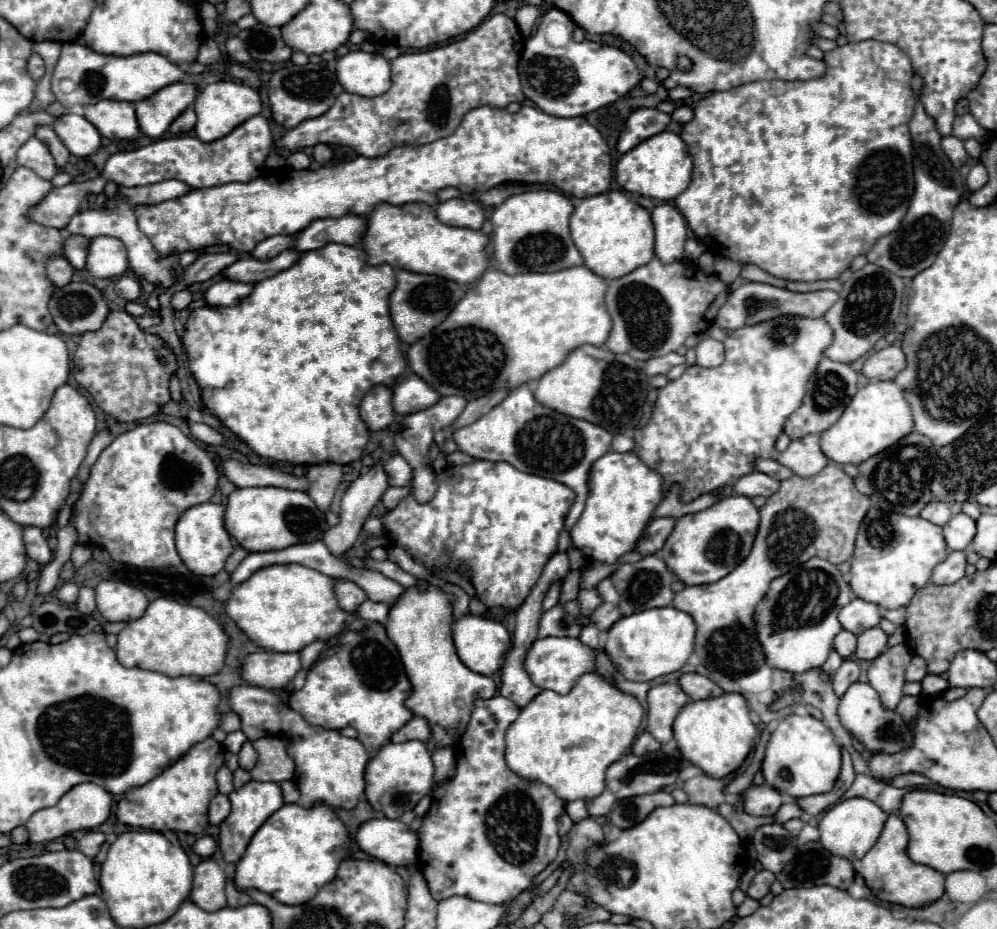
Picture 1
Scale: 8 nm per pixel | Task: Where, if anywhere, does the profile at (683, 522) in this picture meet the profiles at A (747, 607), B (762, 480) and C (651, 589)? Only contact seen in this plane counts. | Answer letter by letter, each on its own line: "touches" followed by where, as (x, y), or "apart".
A: touches (738, 563)
B: touches (742, 494)
C: touches (667, 566)

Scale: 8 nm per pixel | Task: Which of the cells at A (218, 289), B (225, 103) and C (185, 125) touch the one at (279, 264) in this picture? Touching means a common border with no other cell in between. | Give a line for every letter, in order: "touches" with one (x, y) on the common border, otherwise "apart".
A: touches (237, 280)
B: apart
C: apart

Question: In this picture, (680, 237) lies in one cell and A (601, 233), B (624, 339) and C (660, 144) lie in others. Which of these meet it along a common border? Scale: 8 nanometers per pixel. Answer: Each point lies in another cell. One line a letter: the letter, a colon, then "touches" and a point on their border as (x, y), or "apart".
A: touches (653, 233)
B: touches (667, 263)
C: touches (665, 201)

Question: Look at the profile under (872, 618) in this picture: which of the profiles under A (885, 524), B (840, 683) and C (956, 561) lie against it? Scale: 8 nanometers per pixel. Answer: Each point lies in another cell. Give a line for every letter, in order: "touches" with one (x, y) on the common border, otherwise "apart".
A: touches (869, 601)
B: apart
C: apart

